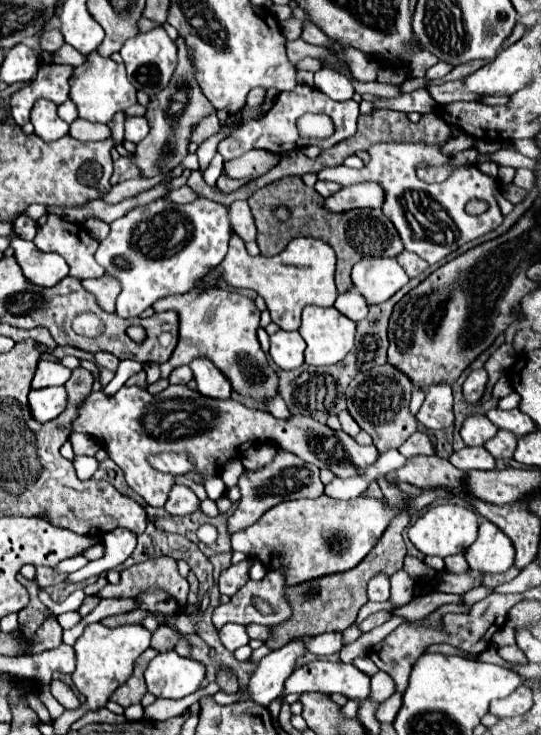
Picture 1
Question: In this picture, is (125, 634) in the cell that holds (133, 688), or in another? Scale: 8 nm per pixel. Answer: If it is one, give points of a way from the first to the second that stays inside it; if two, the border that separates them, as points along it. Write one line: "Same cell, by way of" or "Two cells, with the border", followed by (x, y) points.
Two cells, with the border (111, 700), (111, 696), (118, 690), (118, 687), (121, 687), (132, 676), (136, 659), (151, 646)

